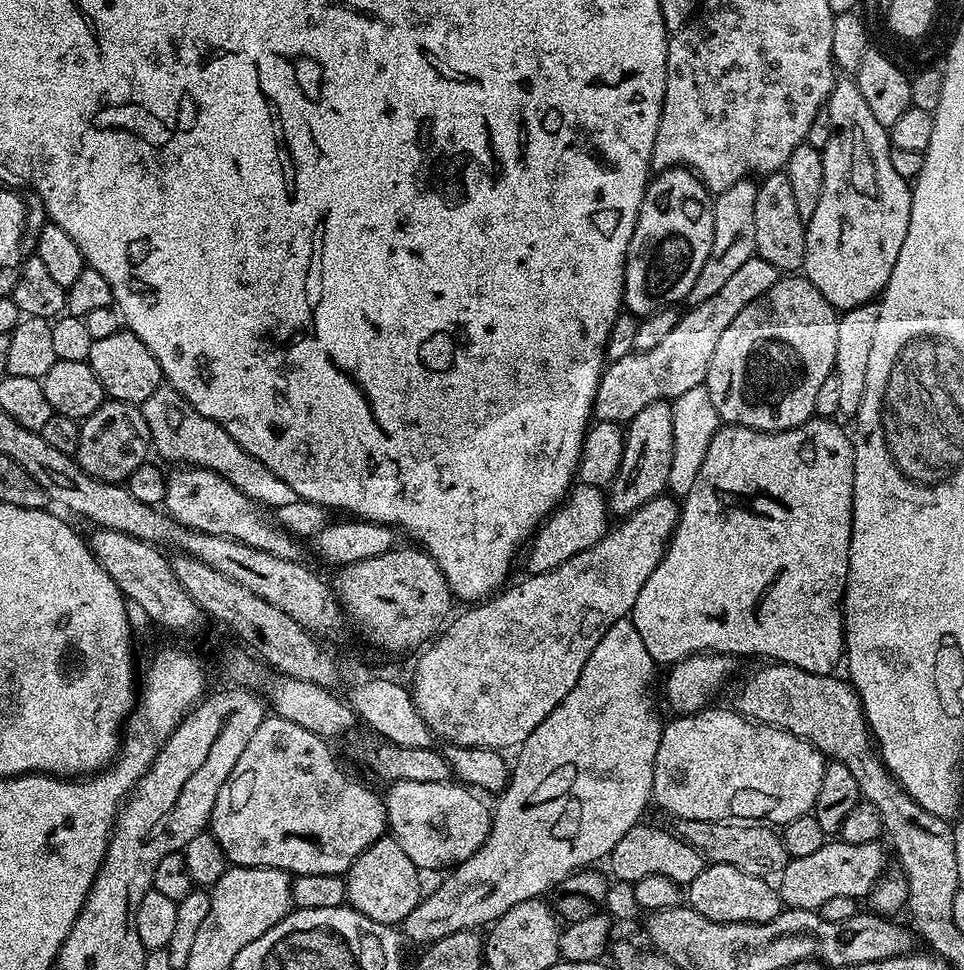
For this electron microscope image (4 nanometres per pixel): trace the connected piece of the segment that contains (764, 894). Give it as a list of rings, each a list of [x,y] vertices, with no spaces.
[[[709,863],[702,870],[702,874],[698,874],[698,878],[694,878],[694,882],[687,885],[686,900],[691,908],[698,910],[698,914],[714,922],[765,924],[782,910],[779,891],[768,884],[770,883],[765,877],[743,873],[734,866]]]

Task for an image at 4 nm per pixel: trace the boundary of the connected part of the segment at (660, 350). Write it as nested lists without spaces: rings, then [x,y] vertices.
[[[758,255],[750,257],[742,266],[742,270],[737,270],[730,277],[730,282],[726,282],[726,286],[722,286],[722,290],[714,294],[714,298],[706,298],[706,302],[689,307],[687,309],[689,312],[685,311],[681,315],[674,330],[670,330],[670,335],[663,342],[658,342],[654,350],[631,352],[626,354],[626,358],[618,358],[605,367],[592,403],[593,417],[597,421],[605,420],[624,426],[634,418],[634,414],[638,414],[638,410],[644,409],[645,406],[650,406],[659,400],[671,402],[677,396],[686,394],[686,390],[694,390],[694,386],[704,384],[710,370],[710,358],[714,358],[714,350],[718,350],[718,341],[722,338],[722,334],[726,334],[726,326],[730,326],[730,322],[734,322],[734,318],[738,318],[740,311],[750,306],[750,302],[766,294],[766,290],[770,290],[770,286],[774,286],[781,279],[782,273],[779,268],[775,268],[773,264],[766,262]]]

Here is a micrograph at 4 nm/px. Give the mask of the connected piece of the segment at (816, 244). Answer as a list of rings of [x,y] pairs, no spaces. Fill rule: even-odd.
[[[844,76],[833,83],[825,112],[830,125],[830,139],[821,151],[823,158],[823,186],[817,209],[807,221],[806,250],[803,271],[805,277],[831,302],[833,308],[845,312],[873,301],[888,284],[894,263],[905,241],[912,209],[909,181],[894,174],[890,163],[892,153],[888,131],[871,113],[870,106],[858,90],[855,79]]]

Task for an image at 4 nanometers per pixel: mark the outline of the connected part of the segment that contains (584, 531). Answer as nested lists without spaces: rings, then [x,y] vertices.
[[[577,483],[569,491],[560,507],[536,529],[527,545],[529,573],[549,572],[562,562],[574,558],[574,554],[582,554],[582,550],[590,550],[603,536],[610,531],[610,509],[605,489],[595,488],[589,484]]]

